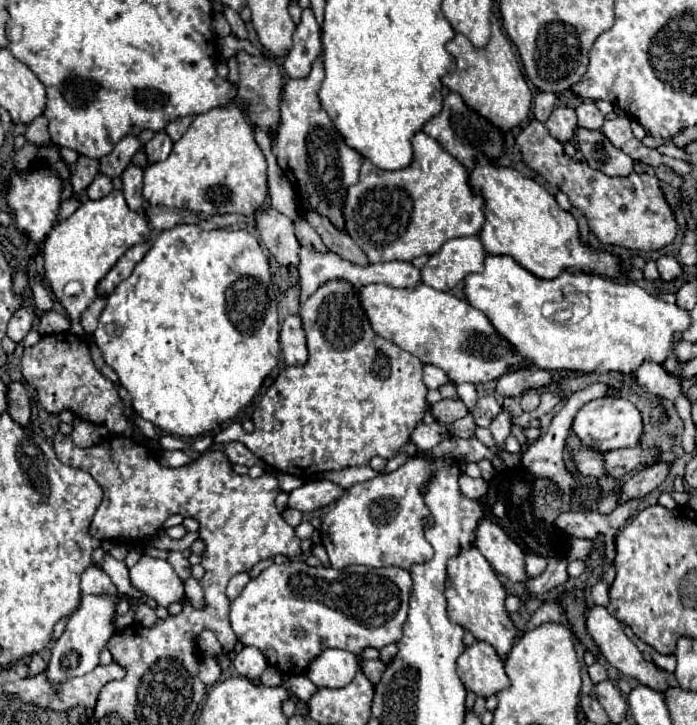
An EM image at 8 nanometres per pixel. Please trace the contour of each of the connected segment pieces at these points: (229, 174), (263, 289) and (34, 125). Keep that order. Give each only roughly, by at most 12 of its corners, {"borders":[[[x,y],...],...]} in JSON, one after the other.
{"borders":[[[238,104],[144,168],[152,206],[252,216],[266,158]],[[164,230],[94,330],[172,436],[234,418],[276,368],[248,230]],[[34,118],[26,128],[26,140],[38,146],[50,144],[48,120]]]}

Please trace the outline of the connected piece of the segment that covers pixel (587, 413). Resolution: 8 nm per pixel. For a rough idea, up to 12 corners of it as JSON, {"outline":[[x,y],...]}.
{"outline":[[598,398],[572,430],[602,452],[638,446],[642,414],[630,400]]}

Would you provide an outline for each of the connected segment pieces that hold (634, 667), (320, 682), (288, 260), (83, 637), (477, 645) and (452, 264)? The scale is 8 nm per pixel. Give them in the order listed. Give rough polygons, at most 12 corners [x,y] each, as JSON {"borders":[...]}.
{"borders":[[[602,606],[588,610],[588,632],[624,676],[666,692],[672,672],[646,662],[622,624]],[[326,648],[306,670],[318,688],[350,684],[360,658]],[[274,208],[256,214],[256,232],[280,266],[298,266],[292,220]],[[84,596],[52,648],[46,678],[98,666],[116,634],[116,598]],[[486,642],[458,658],[458,676],[476,696],[510,686],[504,660]],[[478,236],[452,238],[422,268],[422,282],[446,292],[484,270]]]}

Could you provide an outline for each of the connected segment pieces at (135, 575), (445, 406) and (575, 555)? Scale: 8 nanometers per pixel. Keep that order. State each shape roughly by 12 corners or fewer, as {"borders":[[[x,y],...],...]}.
{"borders":[[[160,558],[130,568],[132,588],[160,606],[180,602],[184,584]],[[462,400],[432,404],[438,422],[456,422],[466,414]],[[572,540],[568,558],[584,560],[592,540]]]}

